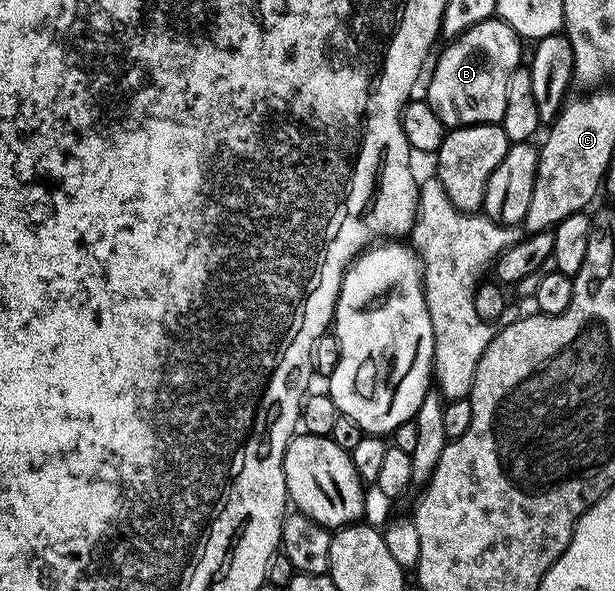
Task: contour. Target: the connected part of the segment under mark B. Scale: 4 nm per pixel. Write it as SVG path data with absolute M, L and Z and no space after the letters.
M490 18L471 26L450 44L453 45L446 50L445 57L433 68L433 77L429 80L429 93L427 93L429 103L449 130L466 124L500 124L507 110L507 88L511 82L511 76L523 64L522 37L518 36L517 31L505 20Z

